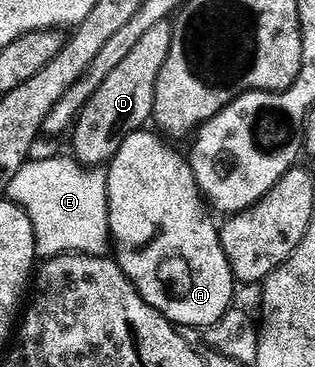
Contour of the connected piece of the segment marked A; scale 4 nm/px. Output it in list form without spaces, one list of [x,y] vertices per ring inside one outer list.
[[[141,129],[126,137],[122,149],[118,149],[107,168],[108,216],[114,258],[139,289],[140,296],[173,325],[211,328],[233,309],[232,294],[238,288],[238,280],[220,244],[220,227],[208,216],[209,208],[192,172],[191,162],[185,156],[183,159],[174,148],[167,147],[159,139],[161,136],[156,135]]]

